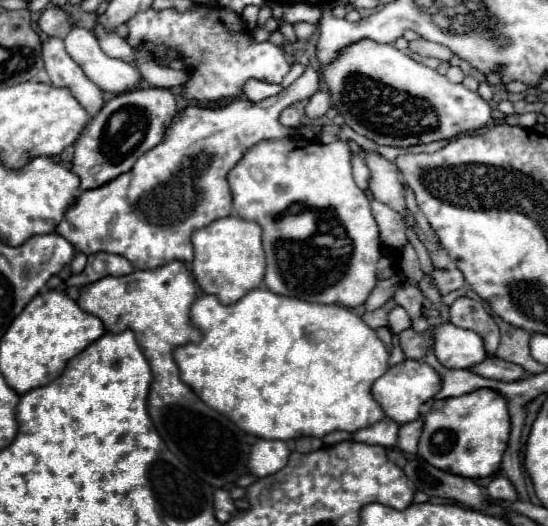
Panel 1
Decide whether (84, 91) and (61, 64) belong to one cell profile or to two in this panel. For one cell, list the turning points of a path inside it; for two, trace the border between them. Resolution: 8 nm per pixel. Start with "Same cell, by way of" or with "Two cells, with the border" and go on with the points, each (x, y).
Same cell, by way of (73, 78)

